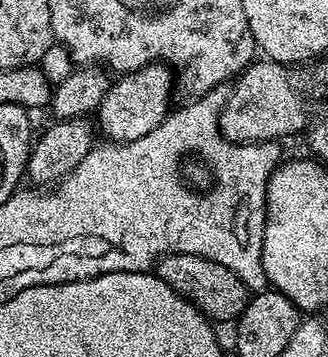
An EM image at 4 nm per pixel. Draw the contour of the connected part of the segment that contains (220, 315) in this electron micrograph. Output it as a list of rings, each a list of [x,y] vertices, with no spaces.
[[[164,254],[155,263],[155,273],[159,280],[163,280],[163,284],[167,284],[179,296],[193,303],[206,318],[217,324],[220,322],[236,323],[247,308],[251,297],[248,285],[234,270],[215,260],[207,260],[203,256]]]

